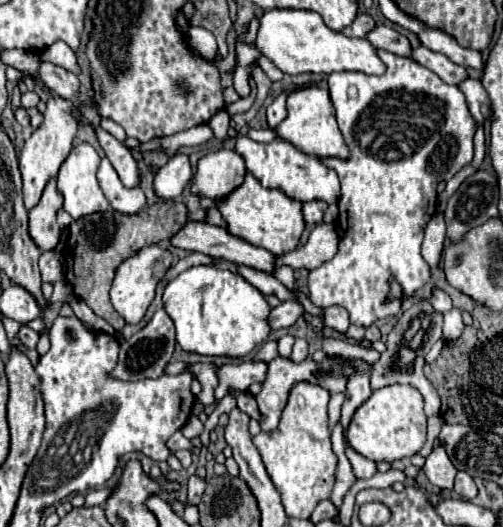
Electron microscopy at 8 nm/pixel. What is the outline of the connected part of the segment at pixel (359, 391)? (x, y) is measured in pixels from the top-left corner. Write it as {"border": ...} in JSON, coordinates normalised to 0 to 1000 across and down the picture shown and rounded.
{"border":[[[712,681],[712,685],[700,685],[696,693],[708,696],[712,708],[696,715],[692,738],[688,738],[688,761],[680,769],[680,795],[676,795],[676,803],[680,803],[684,818],[692,814],[692,803],[696,803],[700,787],[708,784],[708,776],[740,750],[740,738],[736,738],[736,727],[732,727],[732,689]]]}

